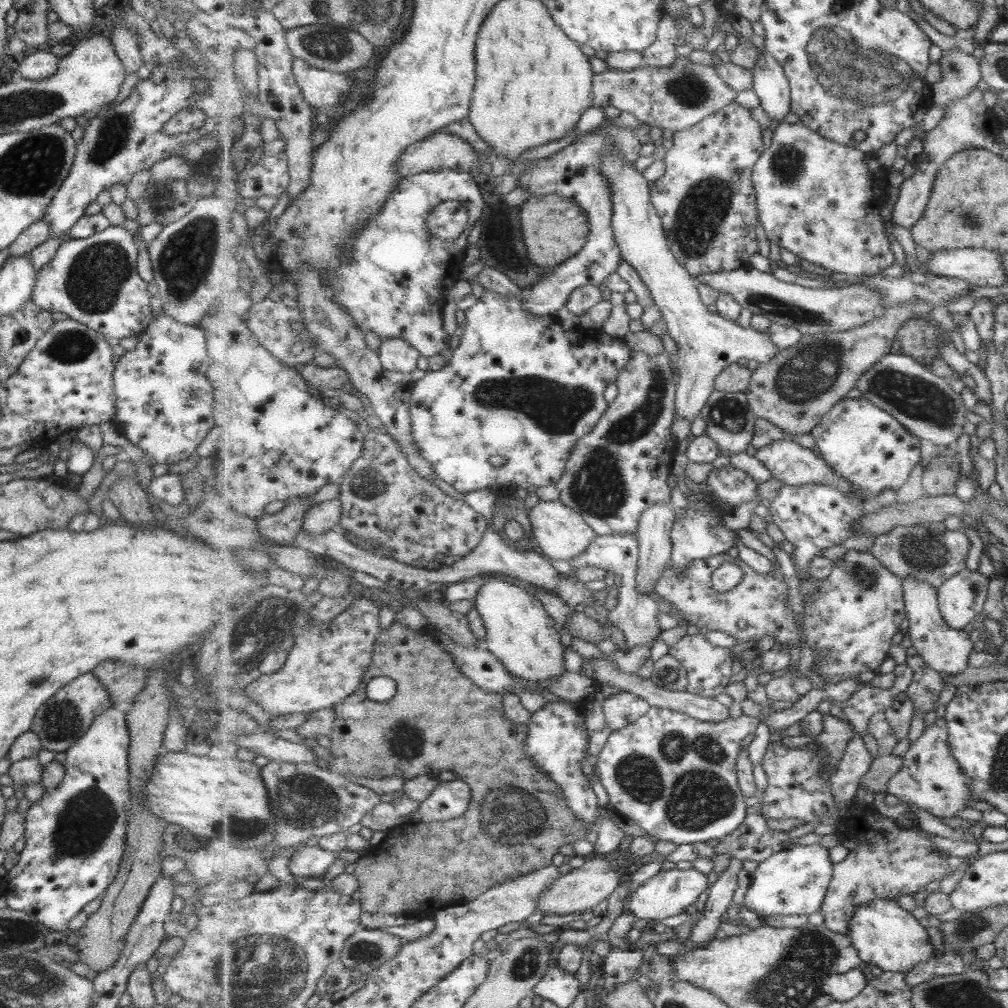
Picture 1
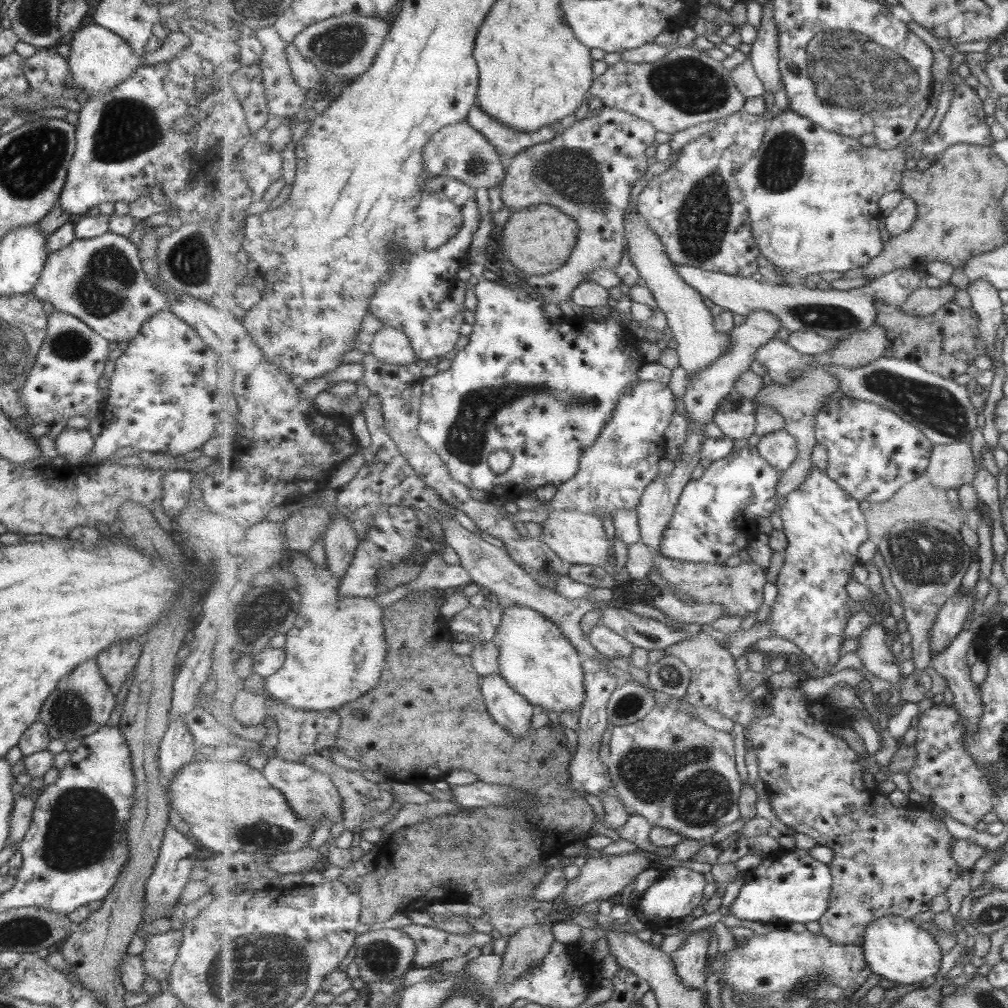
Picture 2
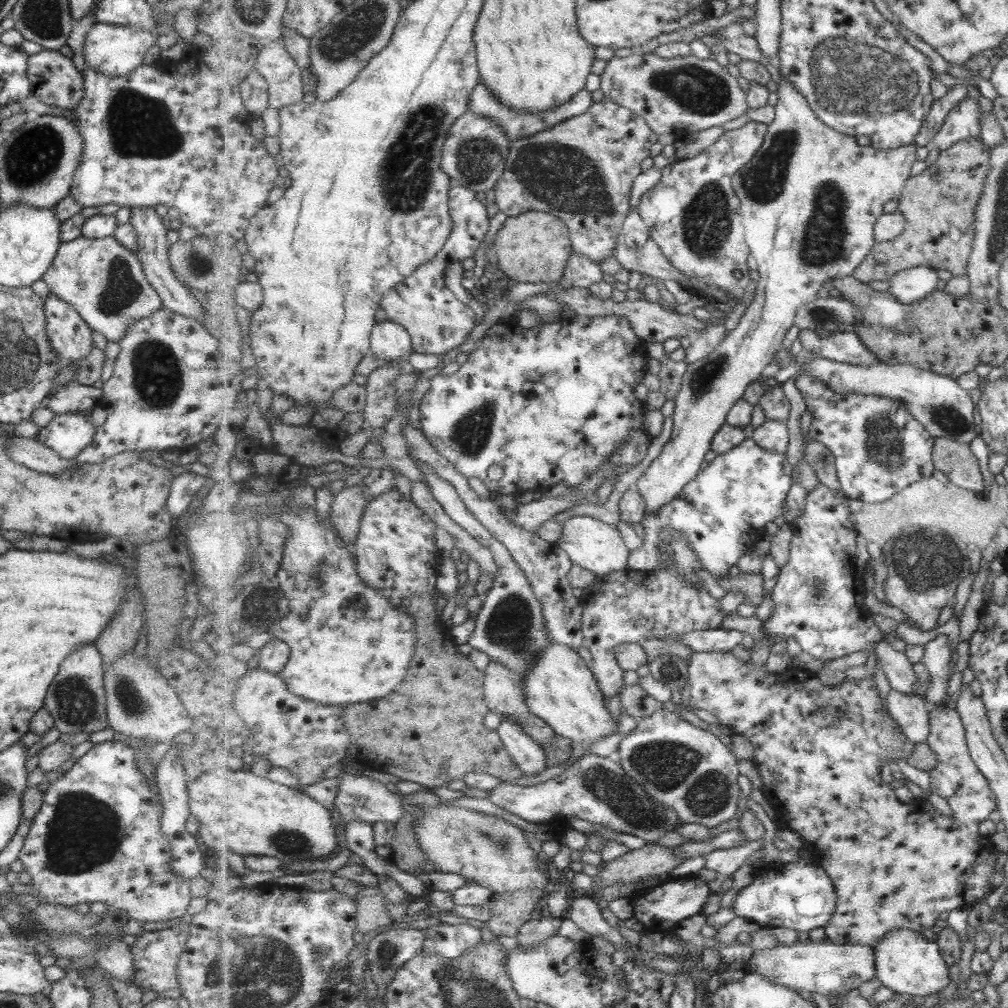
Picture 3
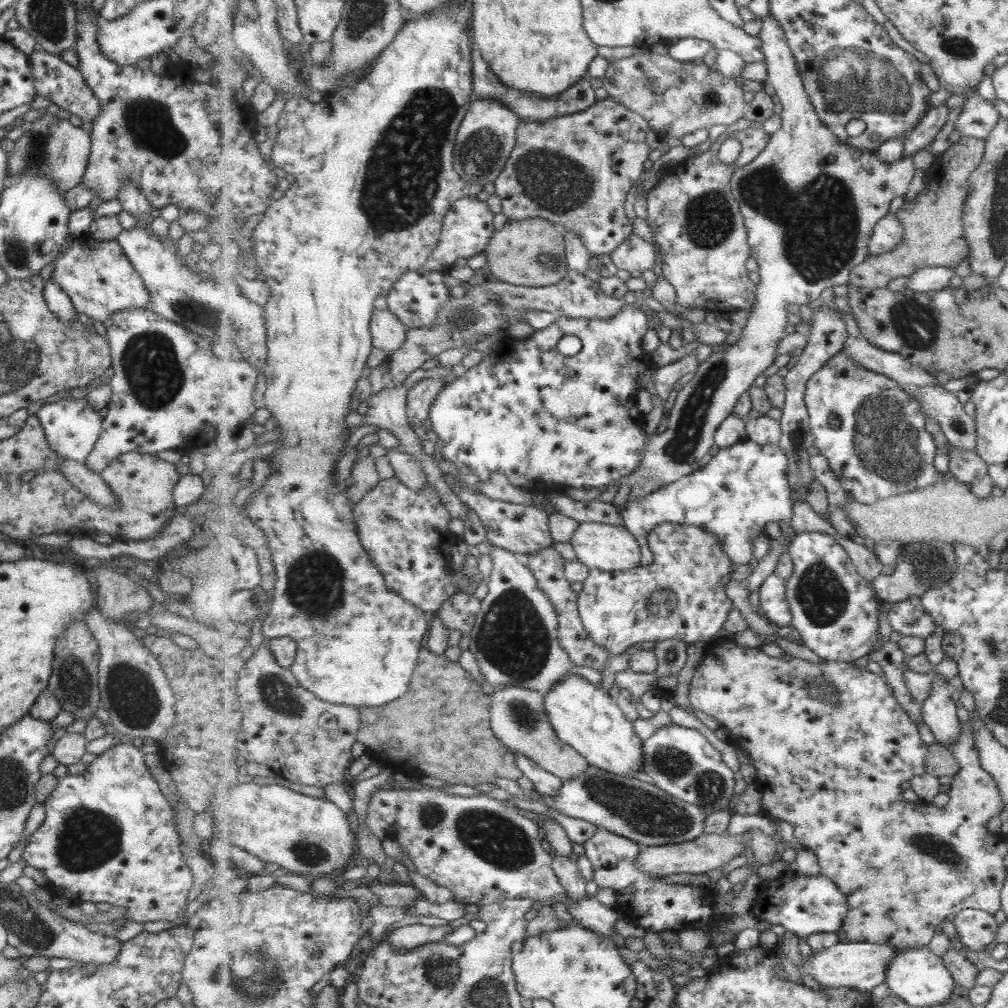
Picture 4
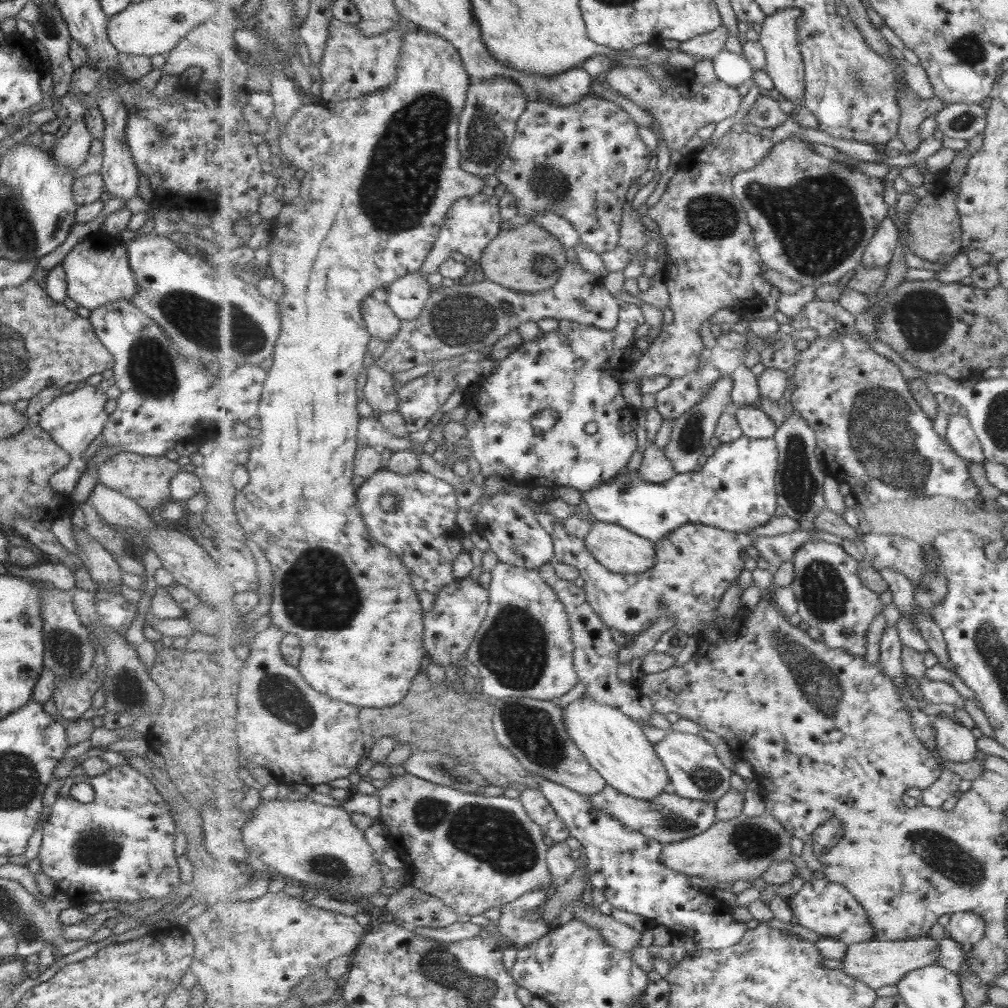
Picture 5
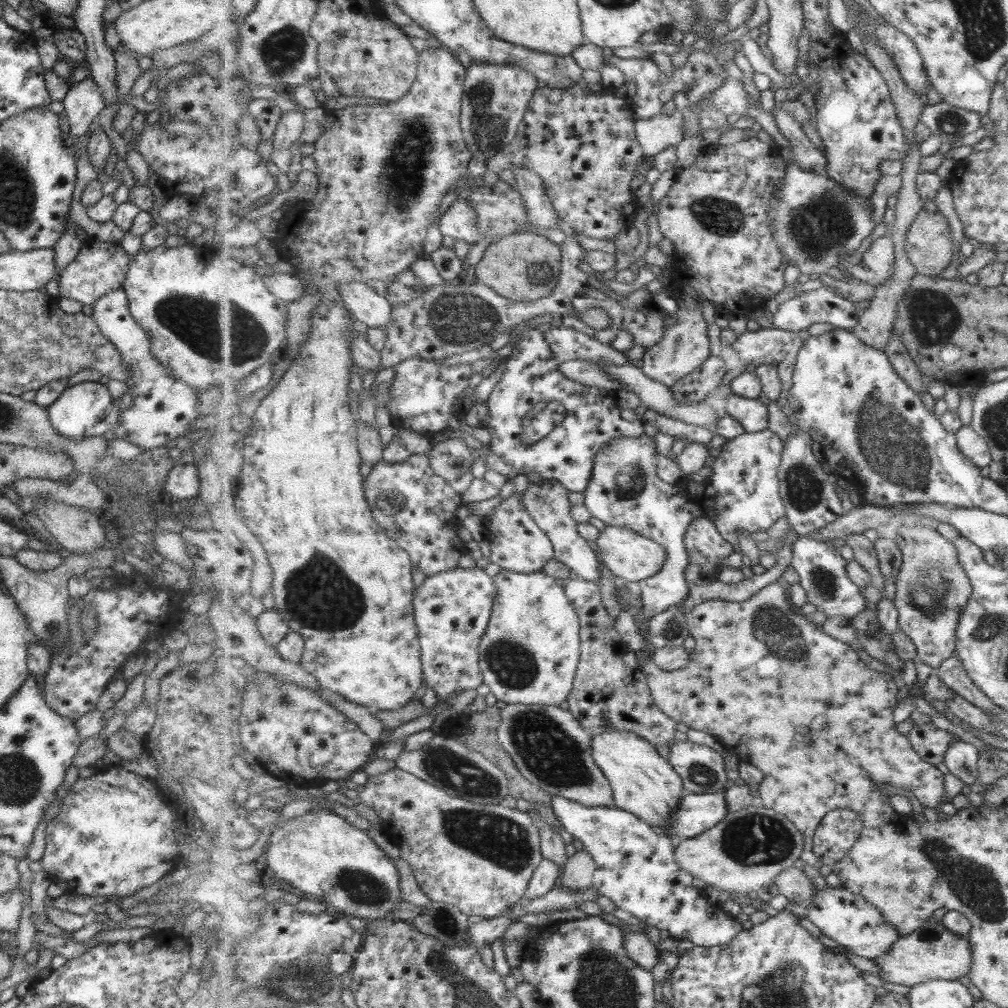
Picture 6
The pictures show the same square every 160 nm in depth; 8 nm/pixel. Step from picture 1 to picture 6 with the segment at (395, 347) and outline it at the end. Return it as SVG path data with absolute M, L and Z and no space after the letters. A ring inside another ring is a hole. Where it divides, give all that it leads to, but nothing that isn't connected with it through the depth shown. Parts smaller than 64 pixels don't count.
M363 282L343 284L343 302L351 310L353 318L371 328L383 328L391 324L393 305L387 297L379 296Z

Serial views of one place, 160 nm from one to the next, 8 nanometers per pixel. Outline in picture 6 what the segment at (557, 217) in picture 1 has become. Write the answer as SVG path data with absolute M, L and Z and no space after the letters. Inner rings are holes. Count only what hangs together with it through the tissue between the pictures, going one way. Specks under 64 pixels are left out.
M521 232L494 241L484 251L476 267L478 283L493 288L511 301L535 301L550 296L559 285L562 249L539 233Z

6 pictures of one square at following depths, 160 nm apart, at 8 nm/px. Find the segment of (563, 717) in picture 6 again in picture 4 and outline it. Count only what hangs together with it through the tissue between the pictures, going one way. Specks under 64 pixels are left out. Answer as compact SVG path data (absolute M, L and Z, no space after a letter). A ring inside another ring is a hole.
M497 686L494 689L491 696L490 724L495 735L511 751L524 753L564 782L583 775L589 769L588 761L557 736L545 708L545 696L542 693L520 686Z

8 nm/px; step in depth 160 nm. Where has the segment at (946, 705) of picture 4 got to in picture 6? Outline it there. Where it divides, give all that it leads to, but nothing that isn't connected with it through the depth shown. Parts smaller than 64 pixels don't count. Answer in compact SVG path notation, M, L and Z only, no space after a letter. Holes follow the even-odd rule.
M957 738L945 753L943 768L946 772L959 777L967 785L975 784L979 781L979 758L981 758L981 752L973 744Z

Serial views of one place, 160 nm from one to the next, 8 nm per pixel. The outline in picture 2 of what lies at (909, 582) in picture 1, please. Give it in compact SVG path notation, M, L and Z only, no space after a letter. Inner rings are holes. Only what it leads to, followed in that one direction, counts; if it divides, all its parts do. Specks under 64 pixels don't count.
M963 629L956 637L948 644L944 650L932 650L934 666L939 674L942 674L948 682L948 688L953 694L953 706L960 714L960 721L965 729L979 729L979 722L982 719L984 711L984 702L981 700L981 690L979 685L974 684L971 680L971 668L967 664L967 652L977 648L977 633L973 633L969 629Z

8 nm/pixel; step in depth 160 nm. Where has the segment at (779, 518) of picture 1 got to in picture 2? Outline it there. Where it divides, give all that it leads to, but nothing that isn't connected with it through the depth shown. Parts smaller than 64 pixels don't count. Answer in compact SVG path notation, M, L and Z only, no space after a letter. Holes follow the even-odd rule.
M818 465L812 467L811 474L797 490L789 494L779 505L781 529L788 538L788 547L784 550L784 562L777 579L778 594L770 615L762 623L753 625L745 632L737 630L725 635L721 642L731 651L733 658L745 654L755 642L772 636L775 632L781 638L792 641L803 653L809 656L809 664L824 671L831 670L839 662L841 646L845 642L845 626L852 612L848 605L850 596L847 590L853 566L862 564L859 560L859 548L869 538L867 520L862 511L861 501L851 496L823 472Z

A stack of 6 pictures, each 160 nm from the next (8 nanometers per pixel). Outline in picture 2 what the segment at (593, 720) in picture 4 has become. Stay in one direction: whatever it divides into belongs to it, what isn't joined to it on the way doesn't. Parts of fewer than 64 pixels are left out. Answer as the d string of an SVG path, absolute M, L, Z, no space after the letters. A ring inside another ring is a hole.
M502 601L497 640L500 644L500 675L519 694L538 709L553 712L573 711L582 708L586 699L583 656L578 648L550 617L534 608Z

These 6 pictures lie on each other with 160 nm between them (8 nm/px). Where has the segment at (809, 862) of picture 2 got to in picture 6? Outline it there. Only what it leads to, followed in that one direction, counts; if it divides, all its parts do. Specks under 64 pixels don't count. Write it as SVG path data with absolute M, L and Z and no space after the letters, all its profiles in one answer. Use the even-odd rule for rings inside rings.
M843 886L818 890L808 912L807 918L823 935L841 944L848 952L855 952L871 960L886 955L901 937L895 925L883 916L879 908L866 897Z

